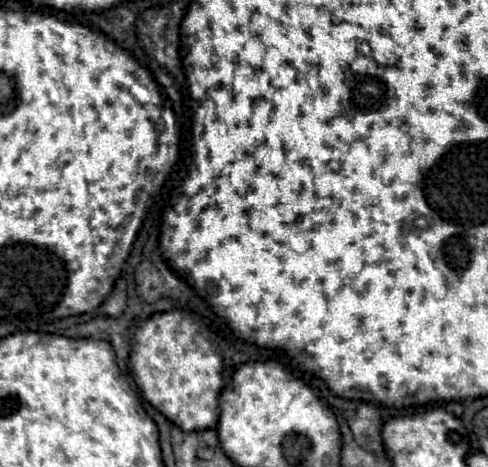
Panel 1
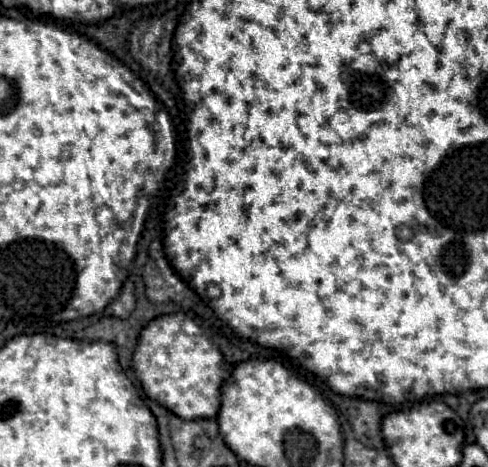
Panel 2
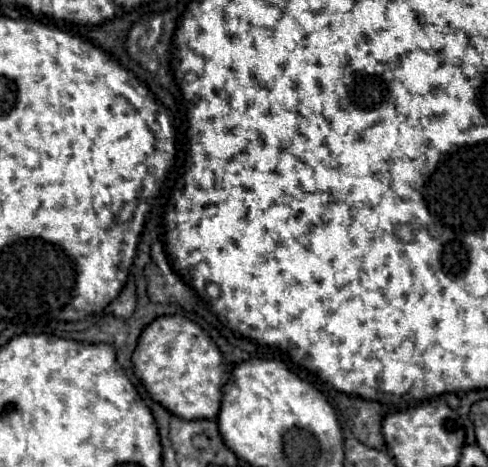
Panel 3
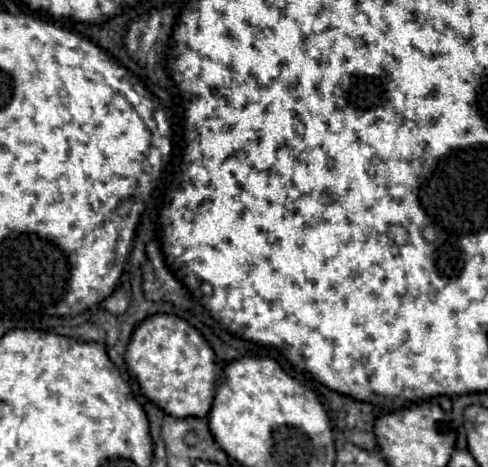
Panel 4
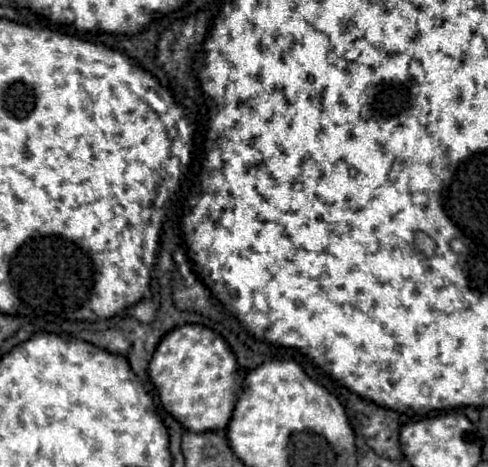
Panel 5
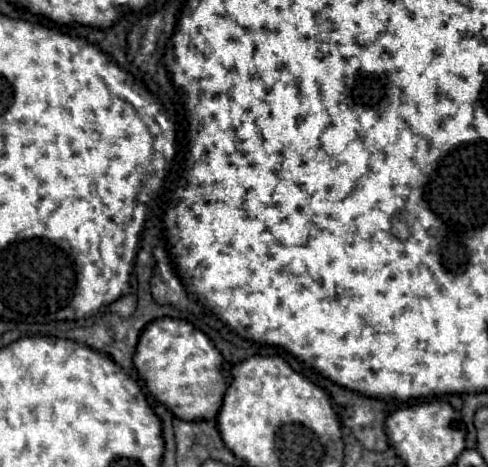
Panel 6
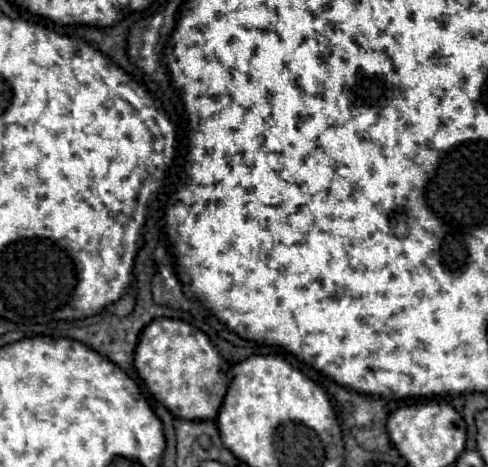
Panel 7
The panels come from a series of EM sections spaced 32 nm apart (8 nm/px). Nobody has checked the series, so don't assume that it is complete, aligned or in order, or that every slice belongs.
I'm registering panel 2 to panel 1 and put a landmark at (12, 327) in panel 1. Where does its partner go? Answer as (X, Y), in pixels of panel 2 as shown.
(19, 329)

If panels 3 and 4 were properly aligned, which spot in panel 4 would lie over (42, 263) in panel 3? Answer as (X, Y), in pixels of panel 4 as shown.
(36, 258)

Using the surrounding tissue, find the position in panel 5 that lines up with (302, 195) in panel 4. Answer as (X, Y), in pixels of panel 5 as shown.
(325, 205)

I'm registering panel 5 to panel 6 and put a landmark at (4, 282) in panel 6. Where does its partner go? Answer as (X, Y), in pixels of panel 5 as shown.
(20, 277)

